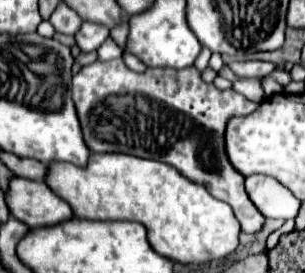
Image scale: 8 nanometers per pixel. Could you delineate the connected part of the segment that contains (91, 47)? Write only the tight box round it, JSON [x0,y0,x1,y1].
[75,21,109,51]

